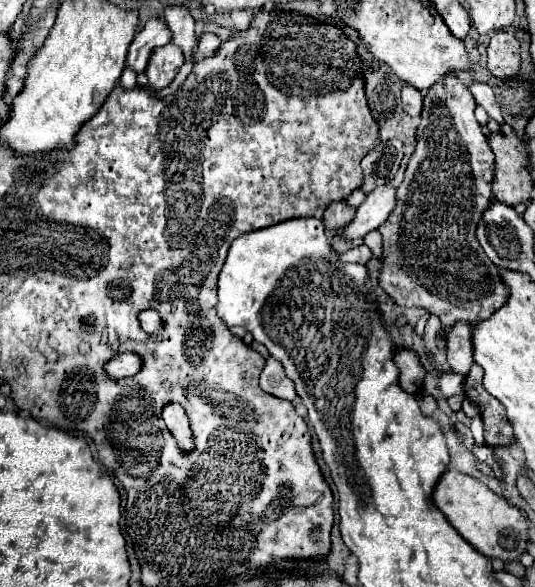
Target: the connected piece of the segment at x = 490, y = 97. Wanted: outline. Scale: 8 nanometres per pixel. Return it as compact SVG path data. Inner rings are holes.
M474 83L474 85L470 87L470 91L472 91L472 95L474 95L476 103L478 103L478 105L482 105L482 107L486 109L486 113L488 113L494 121L498 121L498 125L504 125L500 105L498 105L498 101L496 101L496 97L494 97L492 89L490 89L486 83Z

